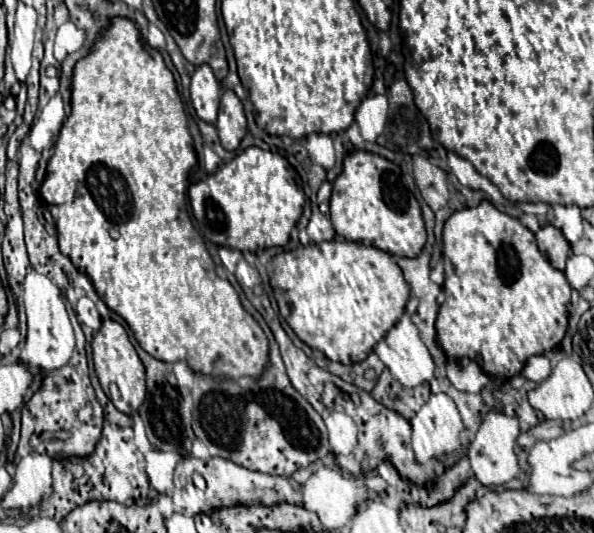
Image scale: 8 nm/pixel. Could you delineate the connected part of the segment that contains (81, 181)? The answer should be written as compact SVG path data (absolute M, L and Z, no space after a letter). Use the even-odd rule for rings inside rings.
M121 16L109 18L109 26L103 28L103 36L91 46L89 54L85 58L81 58L73 68L71 114L63 122L57 144L53 146L53 156L47 164L45 182L41 184L41 198L45 200L49 212L55 218L55 224L57 224L59 248L65 256L71 258L71 262L79 270L83 270L91 278L99 298L129 324L137 342L153 358L159 358L163 362L185 360L185 362L191 362L191 368L195 372L203 372L203 374L227 374L231 378L241 378L241 376L253 376L255 378L255 374L263 374L263 366L267 364L269 342L267 342L265 332L257 324L257 320L241 306L239 296L237 296L235 288L229 284L229 280L221 280L217 276L213 258L211 258L203 238L197 234L197 230L191 224L191 218L189 218L189 212L187 212L187 178L189 178L189 172L195 164L197 164L197 154L193 150L193 138L187 130L187 118L185 118L185 112L183 112L183 104L181 104L173 74L165 66L163 56L159 52L157 52L157 58L153 54L149 54L147 44L143 40L143 34L141 34L141 30L137 28L137 24L133 20L121 18ZM109 228L117 228L119 236L113 238L109 234Z

